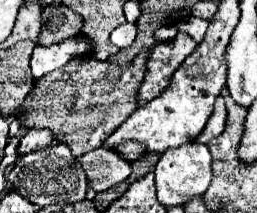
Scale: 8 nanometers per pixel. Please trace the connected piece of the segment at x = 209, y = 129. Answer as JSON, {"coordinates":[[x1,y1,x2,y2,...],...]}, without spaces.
{"coordinates":[[218,97,216,103,214,103,214,113,210,115,206,127,202,129,202,133,196,137,198,143,208,143,210,139,218,137,224,129,224,123,226,123,226,107,224,107,224,99]]}

